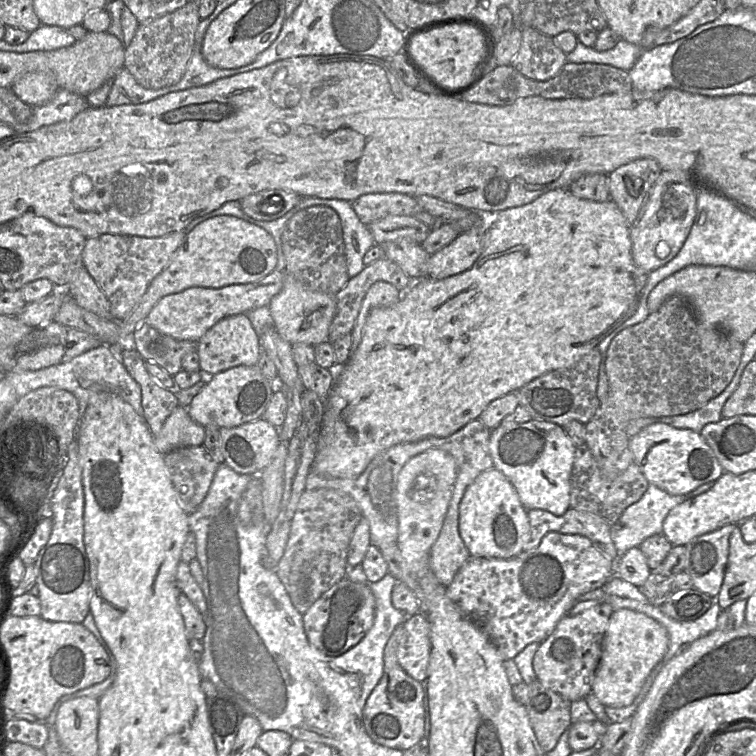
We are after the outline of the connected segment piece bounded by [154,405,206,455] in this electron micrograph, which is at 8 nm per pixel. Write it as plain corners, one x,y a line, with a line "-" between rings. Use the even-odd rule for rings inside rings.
178,405
168,416
158,435
154,436
154,444
165,455
179,447
203,445
205,435
205,427
196,423
188,411

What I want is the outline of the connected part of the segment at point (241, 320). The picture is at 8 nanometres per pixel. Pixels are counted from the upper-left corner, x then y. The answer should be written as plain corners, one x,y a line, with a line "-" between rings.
245,313
232,315
217,322
198,340
197,352
201,370
215,375
240,365
256,365
261,355
260,338

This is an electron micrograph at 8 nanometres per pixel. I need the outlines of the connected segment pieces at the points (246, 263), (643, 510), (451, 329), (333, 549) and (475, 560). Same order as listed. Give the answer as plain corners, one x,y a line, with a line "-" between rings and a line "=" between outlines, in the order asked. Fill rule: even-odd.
220,215
195,226
174,253
166,268
149,284
131,314
119,322
122,339
131,339
137,327
164,296
191,287
221,288
233,284
257,282
277,265
277,248
273,237
263,228
231,215
=
709,482
703,484
691,492
681,495
671,495
655,484
649,484
642,498
627,507
619,517
618,521
611,526
613,542
618,552
623,554
632,547
640,546
646,538
652,535
661,534
663,532
663,522
668,513
675,506
708,491
714,483
715,482
=
556,188
528,204
497,212
493,218
494,214
484,215
487,216
488,225
483,251
470,269
439,280
424,277
412,282
398,303
370,311
358,348
345,365
335,370
335,383
325,399
322,428
312,465
317,473
331,478
356,479
377,454
394,445
453,434
471,420
479,419
491,401
507,393
517,392
547,372
576,364
634,313
648,272
634,263
630,226
613,200
585,200
576,197
568,188
=
320,488
301,494
276,573
302,615
324,592
346,577
350,540
361,518
355,500
342,491
=
549,532
536,548
523,550
508,559
469,556
453,581
446,586
446,593
487,635
500,656
508,660
514,658
528,644
544,641
582,594
602,587
614,575
614,566
615,561
604,555
585,536

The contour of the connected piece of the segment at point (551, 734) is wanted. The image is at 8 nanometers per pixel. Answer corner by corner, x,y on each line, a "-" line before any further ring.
538,680
528,686
529,699
524,706
538,743
548,753
572,724
571,701
543,686

